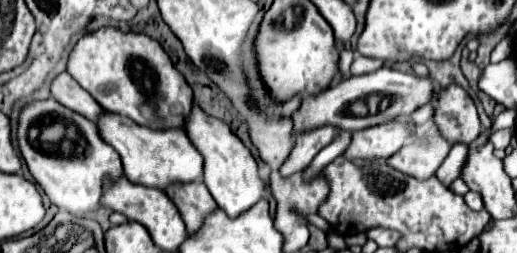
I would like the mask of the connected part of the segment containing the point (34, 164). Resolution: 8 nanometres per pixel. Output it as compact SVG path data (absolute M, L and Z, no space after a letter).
M54 98L42 100L42 102L32 102L24 108L24 112L20 114L20 124L18 124L18 146L20 146L20 154L22 154L30 174L42 186L42 190L46 192L50 202L76 216L86 216L90 212L98 212L102 208L104 180L110 178L116 182L124 176L118 152L112 146L108 146L106 142L102 142L98 128L90 120L82 118L80 114L66 110Z

